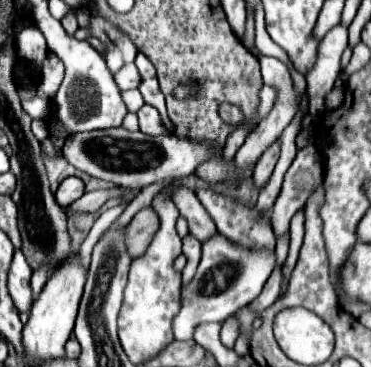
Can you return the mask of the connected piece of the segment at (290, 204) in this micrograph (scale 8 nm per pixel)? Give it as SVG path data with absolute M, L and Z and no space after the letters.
M300 149L298 155L296 155L296 159L292 161L290 169L286 171L282 191L280 191L280 195L278 195L276 203L274 203L274 209L272 209L270 223L272 223L276 239L280 239L282 235L286 235L290 231L290 219L294 217L296 211L304 209L308 197L322 185L322 181L324 181L324 165L322 165L320 151L318 149Z

